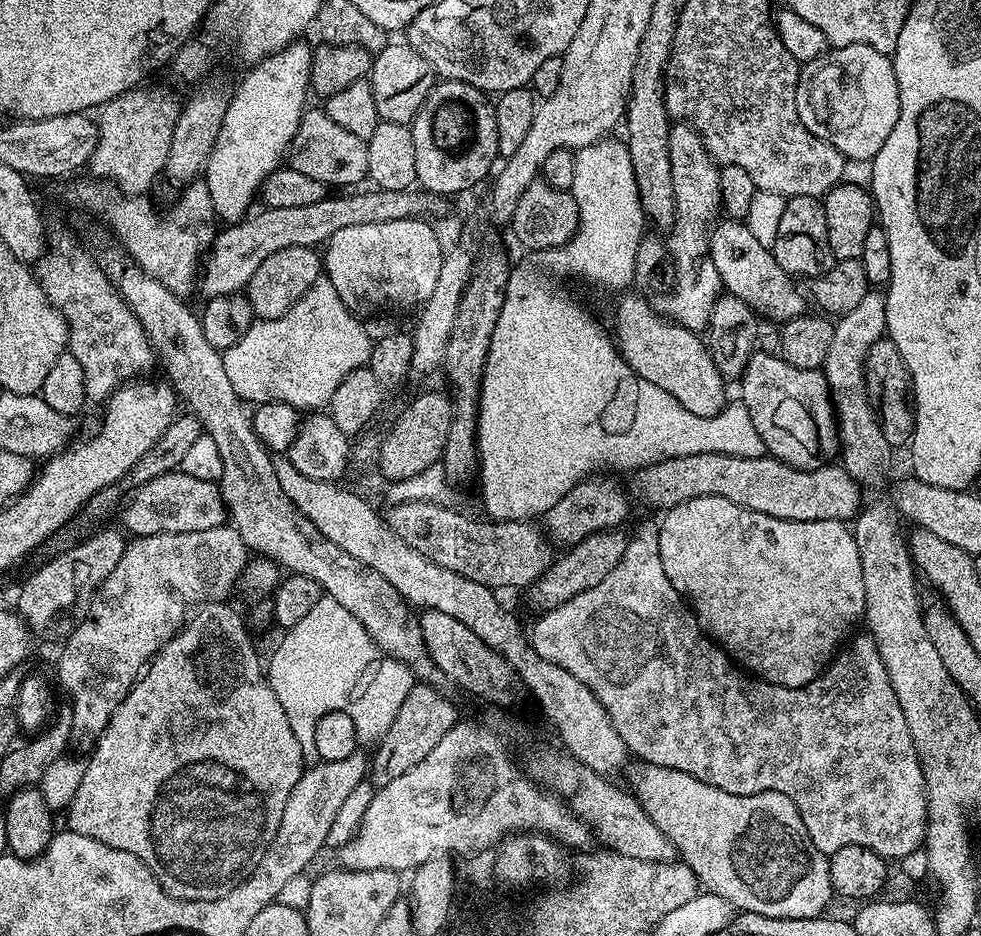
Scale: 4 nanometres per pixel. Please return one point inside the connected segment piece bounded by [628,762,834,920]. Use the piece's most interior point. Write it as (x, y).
(754, 851)

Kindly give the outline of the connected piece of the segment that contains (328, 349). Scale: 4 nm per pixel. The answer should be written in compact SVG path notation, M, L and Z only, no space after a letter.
M321 278L316 281L314 287L311 288L289 312L282 314L276 320L257 319L250 326L250 330L246 330L246 334L242 334L242 338L238 338L238 342L234 346L230 346L222 353L226 375L230 378L230 383L236 393L240 395L241 401L247 402L249 405L255 406L258 404L265 404L266 402L286 402L298 410L327 409L330 398L334 398L334 390L338 390L338 386L342 386L342 378L346 378L346 374L350 374L354 370L368 367L368 359L372 353L374 340L373 337L368 337L367 330L356 320L359 319L344 305L342 298L338 298L338 290L334 290L334 286L327 278Z

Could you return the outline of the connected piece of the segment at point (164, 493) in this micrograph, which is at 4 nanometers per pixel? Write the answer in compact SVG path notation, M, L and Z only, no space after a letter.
M175 470L164 473L133 491L127 497L119 516L121 522L124 523L123 531L125 533L132 532L128 534L133 537L149 536L150 534L186 534L194 530L214 530L225 524L226 507L223 497L220 496L219 483L201 482L198 478L190 478L185 472Z

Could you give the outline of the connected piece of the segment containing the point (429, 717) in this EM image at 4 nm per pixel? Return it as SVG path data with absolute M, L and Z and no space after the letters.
M417 683L410 694L406 694L406 702L402 702L387 734L376 746L376 758L374 756L371 759L370 780L373 785L379 786L394 782L394 778L402 778L402 774L418 766L418 762L422 762L422 758L426 758L426 754L430 754L430 750L434 750L434 746L438 746L442 738L446 738L446 734L450 734L461 716L455 702L447 700L444 695L441 689L422 683Z

